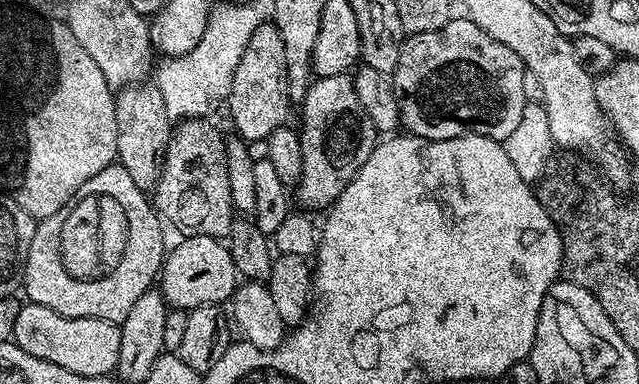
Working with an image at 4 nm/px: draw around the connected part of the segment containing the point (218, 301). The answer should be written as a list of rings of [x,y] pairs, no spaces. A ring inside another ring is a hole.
[[[187,235],[169,248],[160,272],[160,290],[171,308],[187,313],[198,307],[222,305],[233,296],[239,282],[238,270],[230,256],[230,248],[222,239],[207,235]]]

